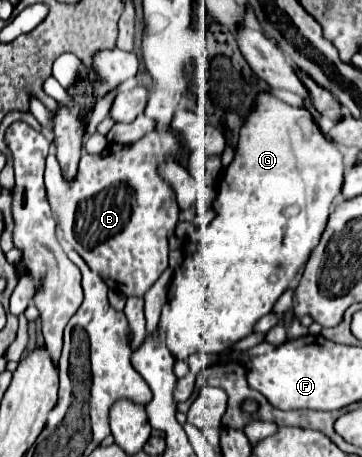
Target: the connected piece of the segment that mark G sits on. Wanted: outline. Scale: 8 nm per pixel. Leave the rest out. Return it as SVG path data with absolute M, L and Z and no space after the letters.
M273 92L259 94L257 100L255 100L255 108L249 112L249 116L247 116L247 120L241 128L235 158L229 164L229 168L223 172L219 196L215 200L217 218L213 220L213 224L209 228L201 230L201 236L199 236L197 244L187 244L185 246L185 252L187 252L185 260L173 274L173 280L171 280L171 286L169 286L169 292L167 292L167 300L165 300L163 310L161 310L161 320L159 320L161 328L159 330L163 332L165 346L169 348L169 352L177 360L185 360L189 354L199 352L199 350L207 352L207 354L219 354L219 352L227 350L231 344L239 342L239 338L245 338L251 332L251 328L239 328L239 316L265 316L265 314L272 311L275 302L289 288L289 282L295 278L299 266L303 266L307 262L313 246L317 246L317 240L321 238L321 234L325 230L325 224L327 224L327 218L329 218L331 202L335 200L335 196L341 194L341 186L343 186L343 154L335 148L333 142L329 142L325 138L325 134L313 122L313 116L307 110L293 108L293 106L285 104Z

